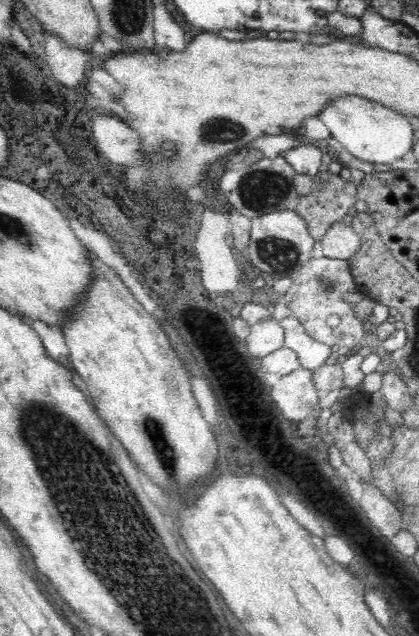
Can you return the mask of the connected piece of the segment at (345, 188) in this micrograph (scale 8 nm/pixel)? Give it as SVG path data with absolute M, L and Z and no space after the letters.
M319 171L312 178L313 190L299 199L295 212L305 220L310 236L319 240L331 225L353 212L359 197L356 185L339 174Z

